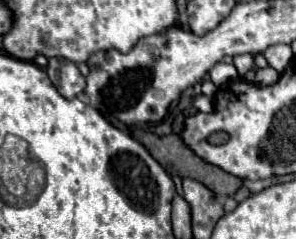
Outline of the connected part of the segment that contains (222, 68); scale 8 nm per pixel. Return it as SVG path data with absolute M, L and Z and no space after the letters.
M219 62L217 66L213 66L213 68L209 70L209 76L211 76L211 82L221 88L221 86L225 86L225 82L229 82L229 78L237 78L239 74L237 74L237 70L235 70L233 64L223 64L223 62Z

